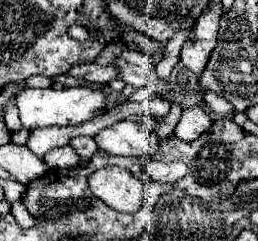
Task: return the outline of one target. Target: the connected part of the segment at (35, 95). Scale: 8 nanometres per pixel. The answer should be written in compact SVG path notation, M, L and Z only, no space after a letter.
M70 87L70 89L22 89L16 95L16 107L20 111L22 125L32 131L52 125L80 125L96 115L104 113L104 95L98 89L90 87Z

